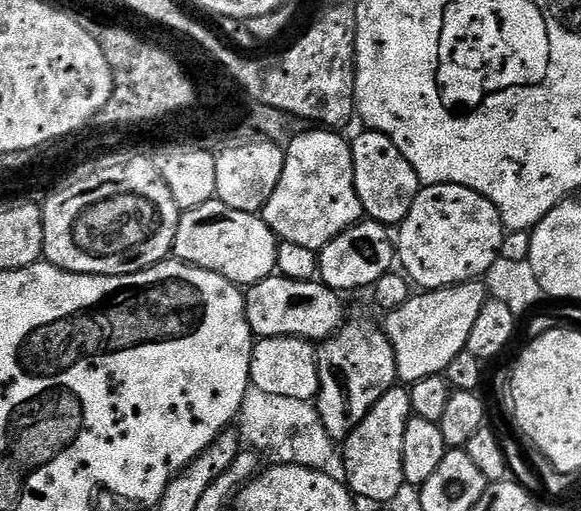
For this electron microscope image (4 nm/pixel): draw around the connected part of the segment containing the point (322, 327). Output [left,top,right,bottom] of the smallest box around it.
[244,276,345,344]

